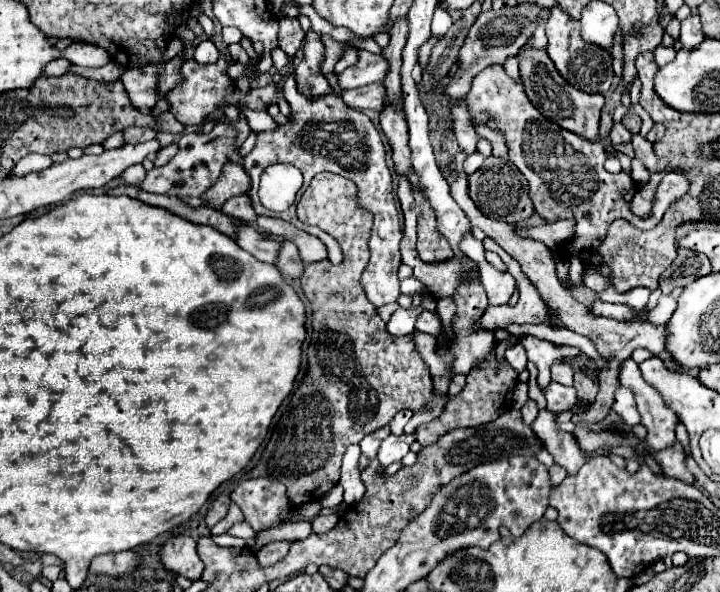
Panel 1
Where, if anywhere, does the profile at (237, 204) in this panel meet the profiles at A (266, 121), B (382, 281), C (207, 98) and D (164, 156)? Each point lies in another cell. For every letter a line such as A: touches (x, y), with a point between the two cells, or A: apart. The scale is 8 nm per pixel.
A: apart
B: touches (251, 205)
C: apart
D: apart

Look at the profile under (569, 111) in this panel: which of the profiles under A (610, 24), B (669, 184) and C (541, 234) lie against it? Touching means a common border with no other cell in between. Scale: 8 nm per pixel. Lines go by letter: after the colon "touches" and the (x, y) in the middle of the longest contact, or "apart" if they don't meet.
A: apart
B: touches (552, 120)
C: apart

